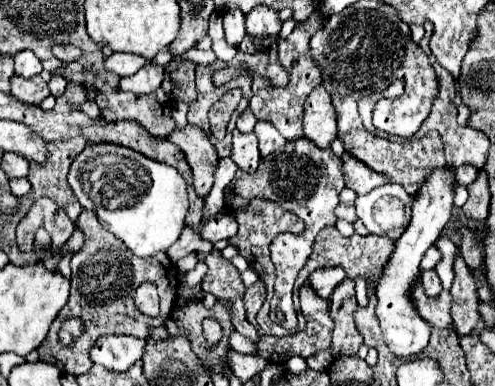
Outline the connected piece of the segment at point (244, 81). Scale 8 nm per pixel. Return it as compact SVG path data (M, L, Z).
M238 75L230 85L238 85L238 87L242 87L242 91L244 91L244 97L242 97L242 101L240 101L238 109L236 109L236 115L240 115L240 113L248 107L248 101L250 101L250 97L252 97L252 91L250 91L252 77L250 77L250 75Z

